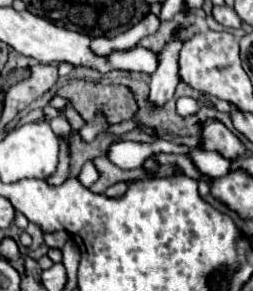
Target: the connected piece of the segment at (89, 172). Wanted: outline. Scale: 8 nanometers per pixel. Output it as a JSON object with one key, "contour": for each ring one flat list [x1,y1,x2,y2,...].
{"contour":[[85,163,83,165,83,169,81,169,81,175,79,175,79,181,81,181,81,185,91,185,93,181,97,181,97,169,95,169,95,165,93,163]]}

